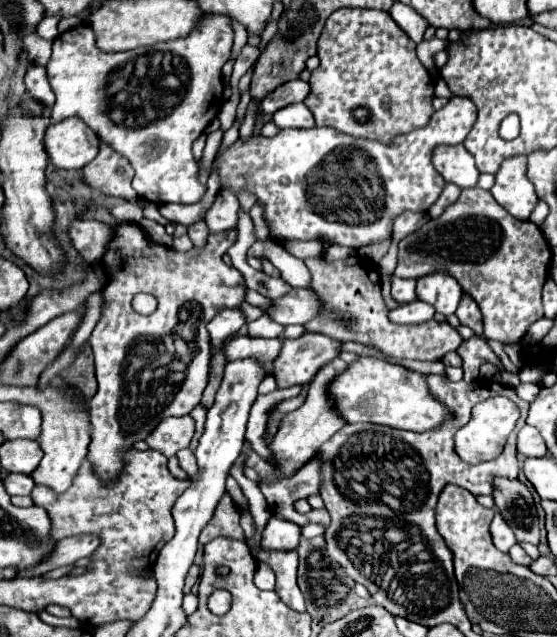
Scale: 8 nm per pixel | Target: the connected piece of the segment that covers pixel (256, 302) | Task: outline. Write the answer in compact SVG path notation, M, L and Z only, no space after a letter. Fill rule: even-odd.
M245 287L245 301L253 306L267 309L271 306L271 300L259 294L258 292Z

